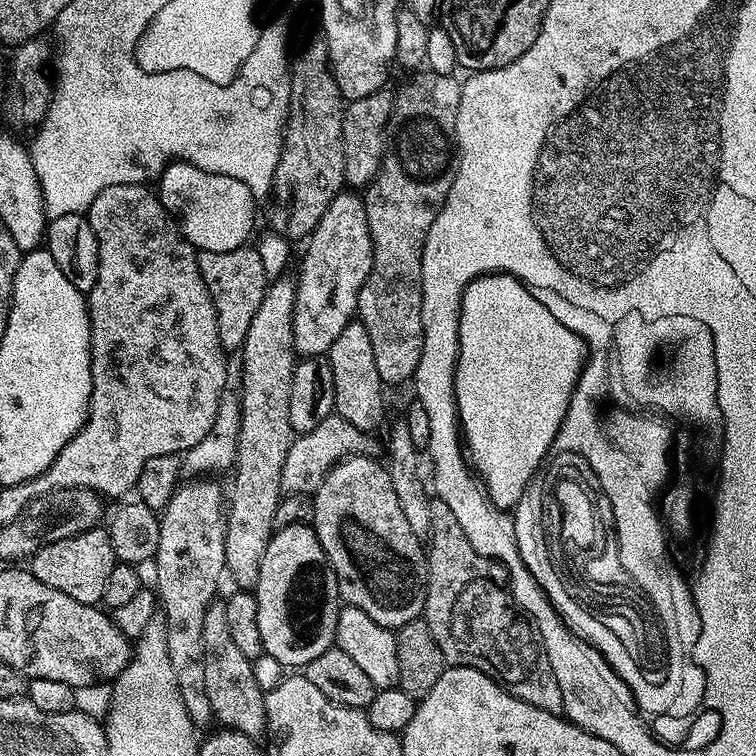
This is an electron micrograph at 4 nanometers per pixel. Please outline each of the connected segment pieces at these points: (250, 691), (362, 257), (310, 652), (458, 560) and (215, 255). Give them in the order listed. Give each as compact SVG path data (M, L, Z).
M213 602L206 610L205 617L202 618L202 666L204 667L204 689L206 698L210 698L212 715L217 721L221 720L225 729L233 732L241 732L253 738L260 738L264 728L266 732L266 721L264 718L264 698L265 693L260 691L256 685L256 675L252 669L253 661L238 650L234 643L234 637L230 634L230 625L226 623L226 606L223 602Z
M343 190L337 194L329 208L322 214L321 220L313 229L310 239L307 241L308 250L304 254L304 262L300 266L300 278L295 281L296 285L296 305L293 312L293 346L295 351L304 358L320 358L327 353L328 348L334 342L334 338L338 338L338 334L342 334L342 330L346 330L346 326L353 323L354 317L357 315L356 307L358 306L358 296L360 288L366 282L366 278L372 269L372 259L374 258L374 250L372 249L372 235L370 234L370 226L366 218L366 210L364 209L364 197L352 190Z
M295 524L273 531L266 546L266 554L262 554L254 595L258 602L258 631L262 633L267 655L278 658L278 662L282 662L289 669L300 670L311 660L318 658L318 654L333 647L336 639L336 619L342 601L336 585L336 576L318 542L316 531L311 526Z
M439 498L430 499L430 530L426 537L426 571L428 586L424 593L424 611L422 619L430 626L430 634L434 634L434 642L438 642L438 650L442 650L444 663L458 668L476 668L482 674L491 676L492 681L522 702L530 702L530 706L538 706L538 710L546 710L555 716L564 710L562 689L558 686L558 678L554 678L554 670L550 670L550 658L546 658L546 650L540 643L535 627L522 615L512 598L508 587L508 569L488 556L478 554L466 538L466 533L458 523L458 517Z
M245 246L238 250L225 252L200 252L200 277L206 282L206 290L214 302L218 318L218 334L225 353L232 354L240 350L247 338L250 322L262 304L267 292L270 277L263 269L262 261L255 247Z

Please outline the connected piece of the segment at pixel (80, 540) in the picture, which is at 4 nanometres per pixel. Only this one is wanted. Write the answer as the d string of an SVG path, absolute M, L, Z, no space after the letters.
M97 526L79 532L76 536L41 544L40 549L30 557L30 571L34 578L38 578L38 582L46 582L46 586L62 590L62 594L70 594L70 598L78 602L99 605L104 598L106 578L110 578L110 570L114 570L117 562L110 546L107 527Z

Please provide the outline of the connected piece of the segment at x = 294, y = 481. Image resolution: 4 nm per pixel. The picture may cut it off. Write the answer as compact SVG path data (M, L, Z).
M338 415L327 416L314 430L301 432L293 439L290 450L286 454L286 462L282 465L281 489L288 494L312 494L326 478L326 474L341 460L349 456L364 454L368 449L369 437L358 431L350 422Z

